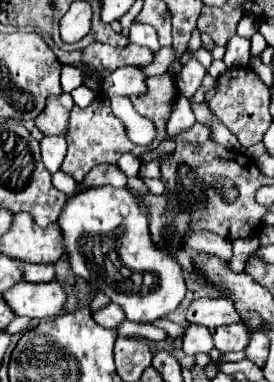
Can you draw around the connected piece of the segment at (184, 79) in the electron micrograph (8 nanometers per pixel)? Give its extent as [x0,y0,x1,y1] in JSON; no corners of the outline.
[176,50,206,98]

